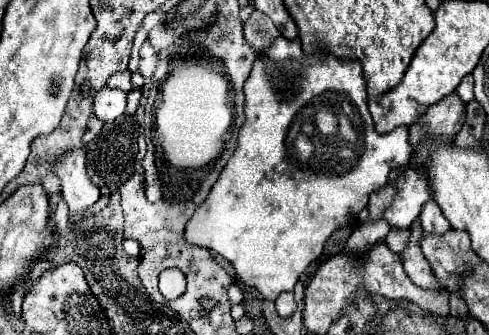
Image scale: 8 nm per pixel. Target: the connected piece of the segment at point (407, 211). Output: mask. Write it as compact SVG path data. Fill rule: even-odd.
M404 169L396 179L396 199L384 213L384 219L392 227L408 229L414 219L418 219L422 205L432 199L432 191L428 191L428 181L424 179L424 171Z

